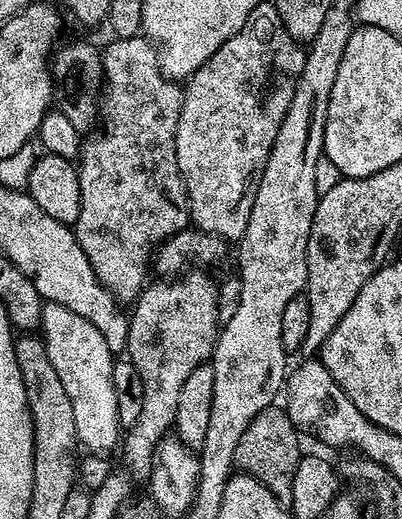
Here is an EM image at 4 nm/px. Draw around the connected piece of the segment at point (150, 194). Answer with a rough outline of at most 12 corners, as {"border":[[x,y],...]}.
{"border":[[146,37],[102,48],[73,230],[121,305],[189,223],[183,87]]}

